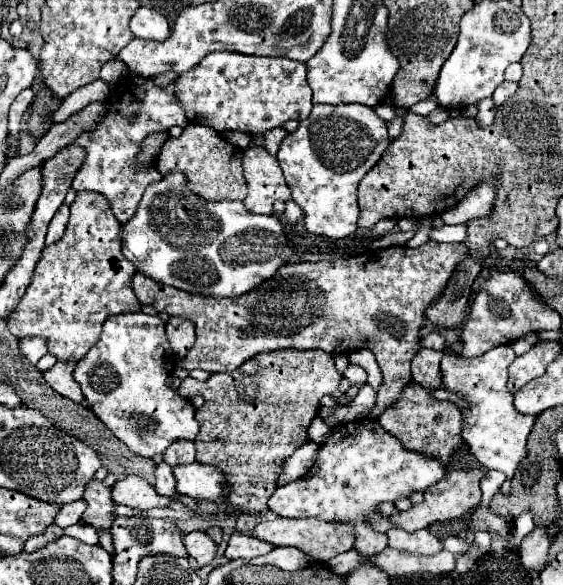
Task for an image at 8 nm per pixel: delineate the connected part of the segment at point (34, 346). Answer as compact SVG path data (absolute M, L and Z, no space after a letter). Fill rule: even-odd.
M29 337L29 339L21 339L19 341L19 349L21 353L33 363L37 365L37 361L47 353L47 345L41 337Z

